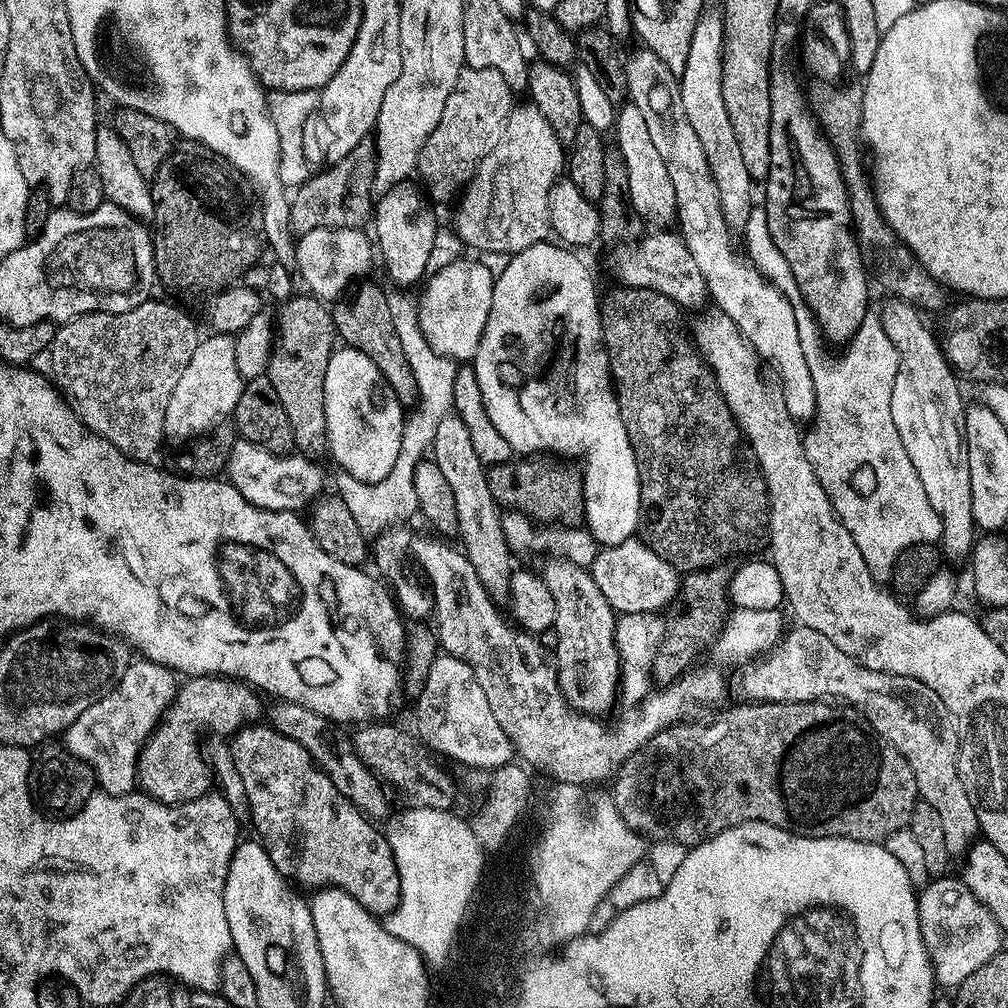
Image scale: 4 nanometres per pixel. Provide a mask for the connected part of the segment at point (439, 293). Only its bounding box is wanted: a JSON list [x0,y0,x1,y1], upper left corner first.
[418,258,494,362]

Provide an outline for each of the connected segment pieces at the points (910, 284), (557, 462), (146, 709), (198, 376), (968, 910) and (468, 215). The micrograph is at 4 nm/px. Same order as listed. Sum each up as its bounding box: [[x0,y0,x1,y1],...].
[[830,84,950,313],[488,454,584,526],[62,659,177,796],[163,333,244,442],[916,874,1002,990],[454,102,566,254]]

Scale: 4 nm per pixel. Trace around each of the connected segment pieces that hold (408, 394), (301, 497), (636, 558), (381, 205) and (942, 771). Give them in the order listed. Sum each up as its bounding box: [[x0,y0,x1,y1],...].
[[331,282,417,405],[226,439,325,513],[590,538,681,616],[374,182,438,285],[744,626,980,853]]

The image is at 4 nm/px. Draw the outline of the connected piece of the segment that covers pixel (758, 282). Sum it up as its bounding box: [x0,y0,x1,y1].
[624,47,816,421]

